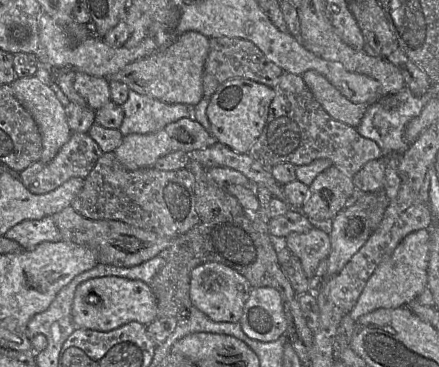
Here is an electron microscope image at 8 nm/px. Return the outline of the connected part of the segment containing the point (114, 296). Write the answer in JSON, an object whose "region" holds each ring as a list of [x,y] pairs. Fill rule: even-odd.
{"region":[[[115,276],[92,278],[83,282],[77,288],[74,296],[72,319],[77,328],[108,332],[134,321],[147,326],[156,318],[156,297],[151,286],[141,280],[130,280]],[[90,293],[99,297],[98,303],[88,302]]]}

